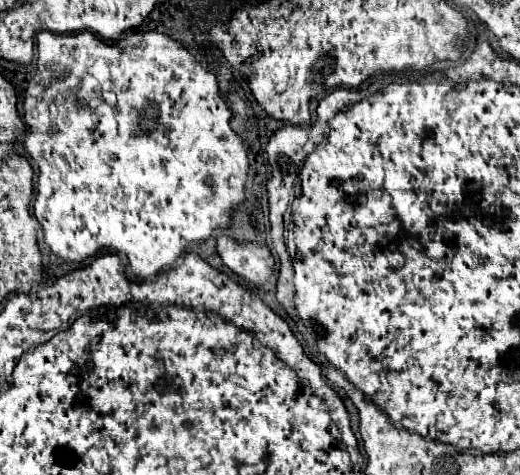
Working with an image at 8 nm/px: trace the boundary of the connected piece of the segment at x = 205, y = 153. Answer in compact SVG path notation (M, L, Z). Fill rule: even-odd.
M50 31L38 33L38 71L32 77L26 99L24 99L24 121L28 135L24 139L24 149L30 159L38 165L38 193L34 201L34 213L44 227L44 241L50 245L52 253L68 261L84 261L92 255L116 253L130 261L132 275L140 279L154 277L160 269L176 263L176 259L194 241L204 241L216 229L226 229L230 225L230 209L244 203L244 183L248 173L248 155L242 139L230 129L232 111L222 101L218 93L218 83L212 73L200 67L200 63L186 51L186 47L164 33L128 33L126 47L108 45L100 41L94 33L82 31L74 35L58 35Z

